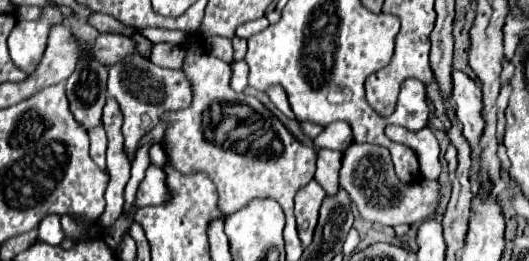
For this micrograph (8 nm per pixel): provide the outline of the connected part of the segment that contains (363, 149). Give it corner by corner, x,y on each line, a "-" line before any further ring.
352,144
344,152
338,184
348,192
348,196
360,208
360,212
366,212
368,222
382,224
382,226
398,226
398,224
410,226
434,218
440,202
440,188
442,188
440,182
436,180
400,184
394,176
388,150
372,144

